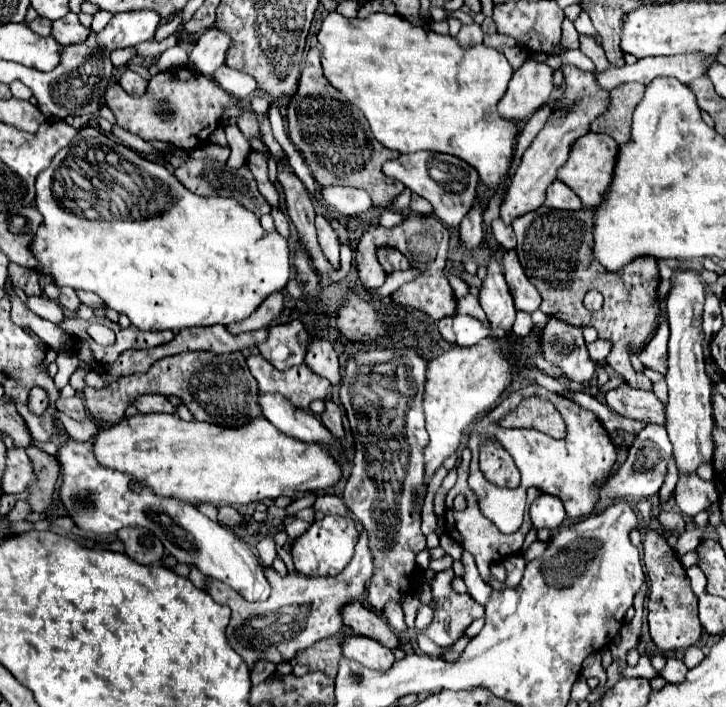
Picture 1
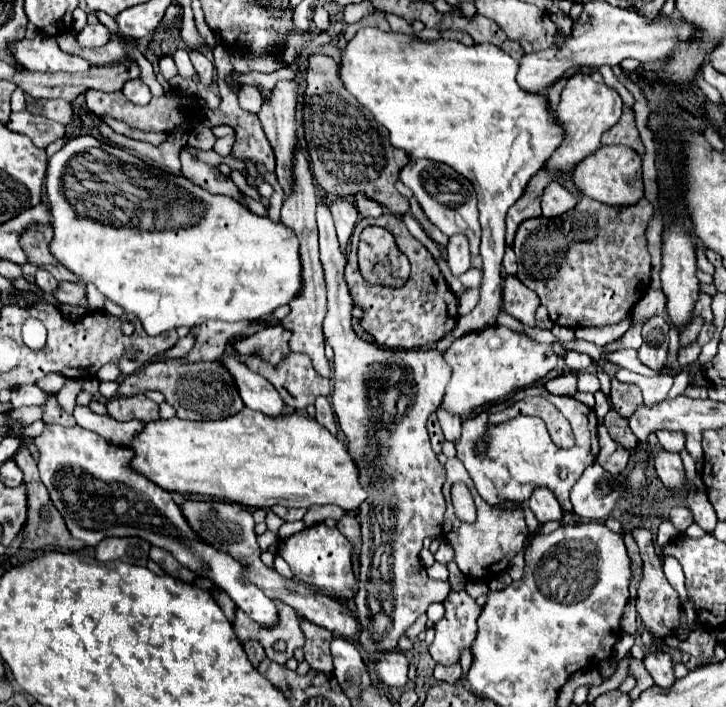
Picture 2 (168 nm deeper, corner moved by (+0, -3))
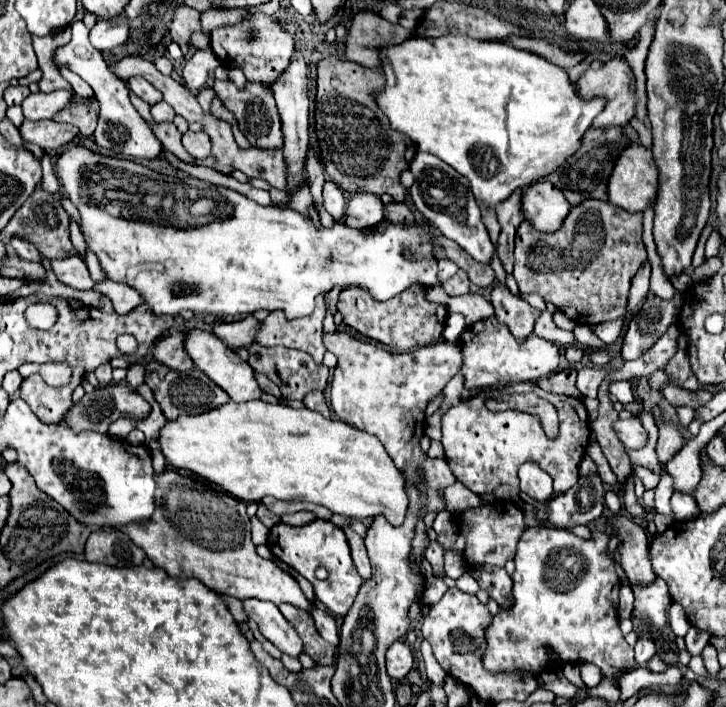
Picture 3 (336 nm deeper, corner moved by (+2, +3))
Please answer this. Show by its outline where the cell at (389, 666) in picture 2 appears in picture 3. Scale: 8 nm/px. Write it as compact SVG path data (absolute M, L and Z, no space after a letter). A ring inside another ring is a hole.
M397 640L387 650L387 674L395 680L403 680L413 668L413 654L409 644Z

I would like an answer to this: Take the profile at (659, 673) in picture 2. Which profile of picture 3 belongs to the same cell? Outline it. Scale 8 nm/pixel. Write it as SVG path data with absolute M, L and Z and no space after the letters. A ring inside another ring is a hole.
M639 638L635 644L635 662L639 668L647 668L647 662L657 654L657 646L651 638Z

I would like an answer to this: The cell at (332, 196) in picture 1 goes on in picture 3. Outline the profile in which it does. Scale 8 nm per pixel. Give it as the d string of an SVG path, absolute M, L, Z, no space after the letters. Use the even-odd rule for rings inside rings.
M353 194L345 212L345 224L353 228L373 226L383 220L383 202L373 194Z

